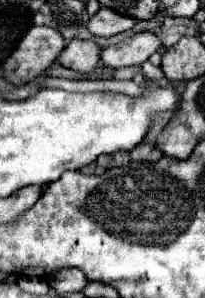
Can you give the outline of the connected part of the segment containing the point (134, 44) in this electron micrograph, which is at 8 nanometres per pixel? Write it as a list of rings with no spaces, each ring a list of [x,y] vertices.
[[[136,33],[128,37],[128,45],[110,45],[102,49],[100,61],[104,67],[112,69],[142,65],[158,49],[160,49],[160,39],[154,33]]]

